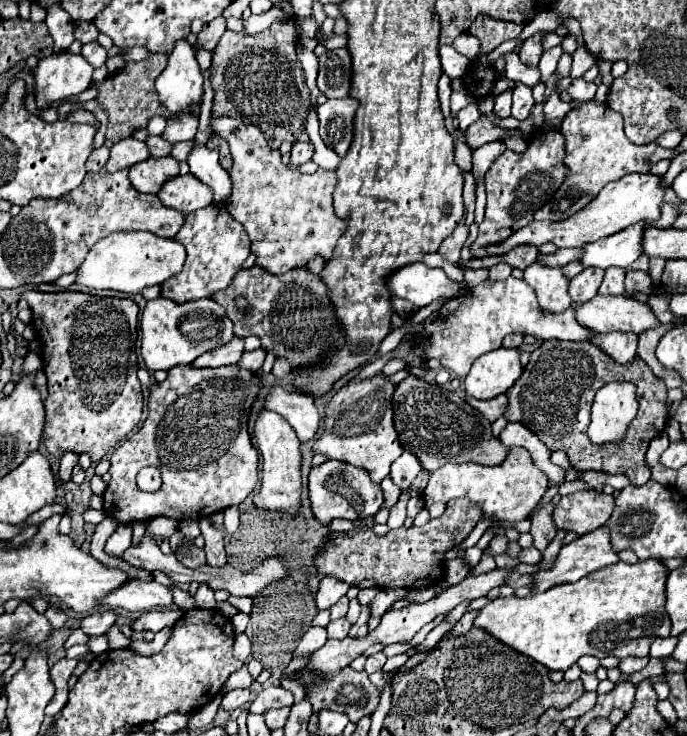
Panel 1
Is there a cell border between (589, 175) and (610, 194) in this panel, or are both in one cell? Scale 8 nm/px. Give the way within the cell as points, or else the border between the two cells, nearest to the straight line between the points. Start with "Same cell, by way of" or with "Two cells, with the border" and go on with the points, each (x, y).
Two cells, with the border (574, 215), (590, 202), (593, 202), (598, 192), (601, 192), (601, 189), (606, 184), (618, 181), (625, 175), (644, 173)

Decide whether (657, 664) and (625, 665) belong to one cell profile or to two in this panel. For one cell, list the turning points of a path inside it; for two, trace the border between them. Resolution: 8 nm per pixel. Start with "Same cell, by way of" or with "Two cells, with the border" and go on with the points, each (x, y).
Two cells, with the border (630, 676), (633, 673), (636, 673), (637, 671), (644, 669), (647, 666), (650, 657)

